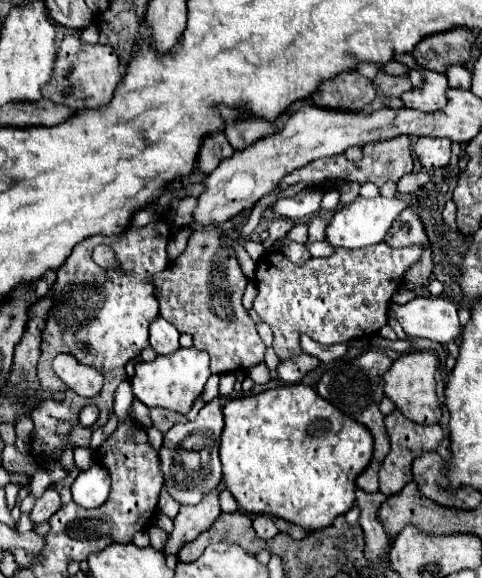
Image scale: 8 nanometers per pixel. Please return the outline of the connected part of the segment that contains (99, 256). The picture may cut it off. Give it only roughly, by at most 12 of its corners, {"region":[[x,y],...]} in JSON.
{"region":[[97,246],[93,260],[103,268],[115,266],[109,246]]}

